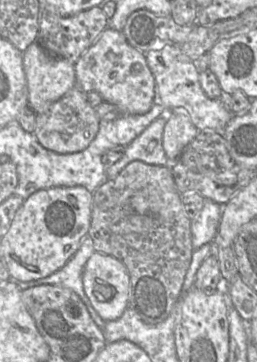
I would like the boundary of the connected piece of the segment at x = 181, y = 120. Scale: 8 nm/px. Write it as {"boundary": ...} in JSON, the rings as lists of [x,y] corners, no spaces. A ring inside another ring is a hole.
{"boundary":[[[171,112],[164,126],[162,145],[168,159],[173,162],[183,149],[194,139],[198,129],[187,114]]]}

